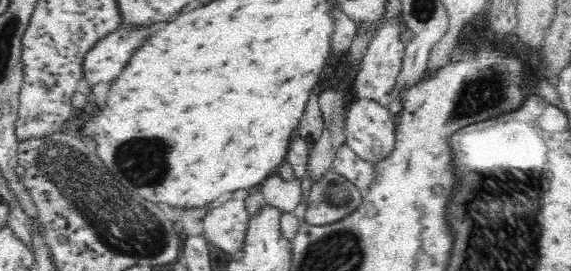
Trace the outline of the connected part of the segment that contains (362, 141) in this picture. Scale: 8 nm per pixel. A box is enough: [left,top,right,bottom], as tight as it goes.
[345,99,396,165]

